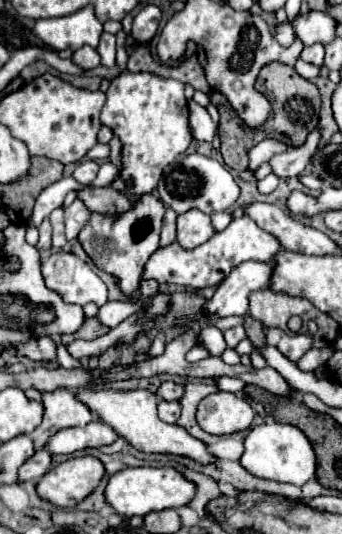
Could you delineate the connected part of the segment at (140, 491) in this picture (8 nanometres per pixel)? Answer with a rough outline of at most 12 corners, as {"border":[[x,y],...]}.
{"border":[[124,468],[104,498],[132,518],[186,506],[196,486],[174,468]]}

